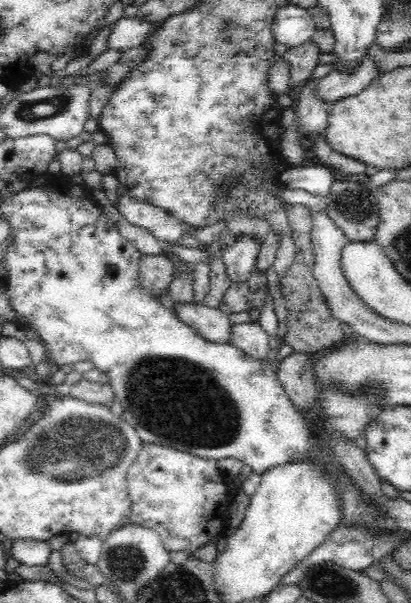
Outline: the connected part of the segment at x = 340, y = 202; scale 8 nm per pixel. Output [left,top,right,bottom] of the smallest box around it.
[325,178,380,242]

